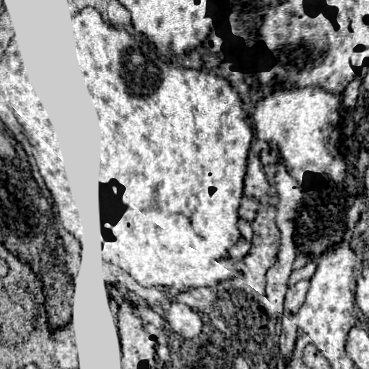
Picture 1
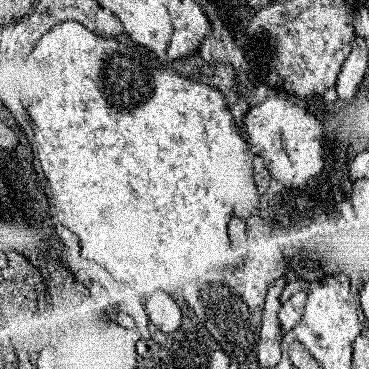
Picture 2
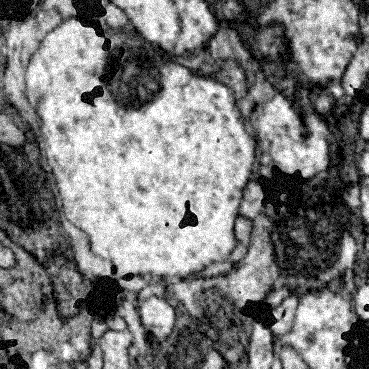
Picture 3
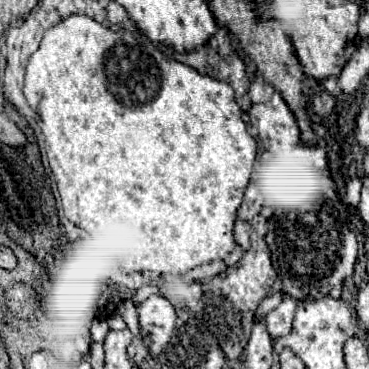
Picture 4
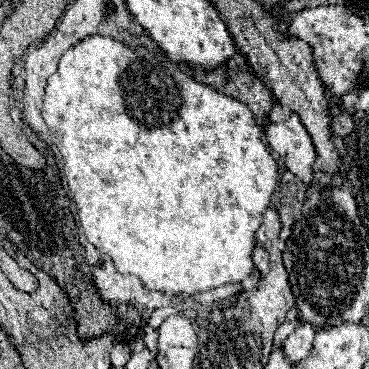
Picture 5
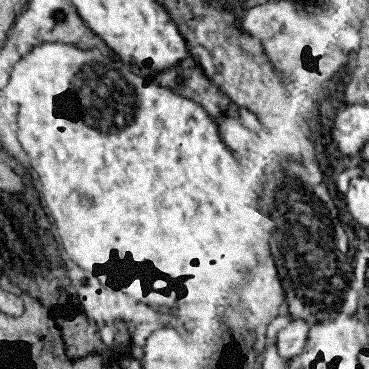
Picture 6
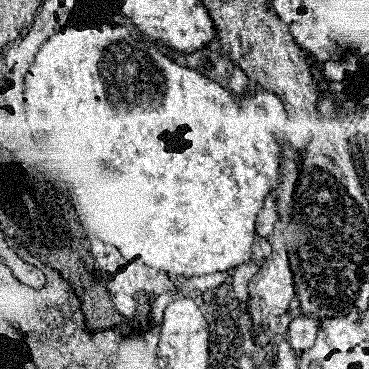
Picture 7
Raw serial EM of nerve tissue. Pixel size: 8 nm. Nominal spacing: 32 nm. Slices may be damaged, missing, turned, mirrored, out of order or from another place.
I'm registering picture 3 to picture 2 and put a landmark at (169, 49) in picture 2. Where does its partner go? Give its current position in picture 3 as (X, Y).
(176, 47)

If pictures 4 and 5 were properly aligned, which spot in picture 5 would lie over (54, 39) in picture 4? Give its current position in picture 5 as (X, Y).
(73, 62)

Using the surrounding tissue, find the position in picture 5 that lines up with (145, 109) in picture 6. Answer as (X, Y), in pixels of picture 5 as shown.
(189, 105)

